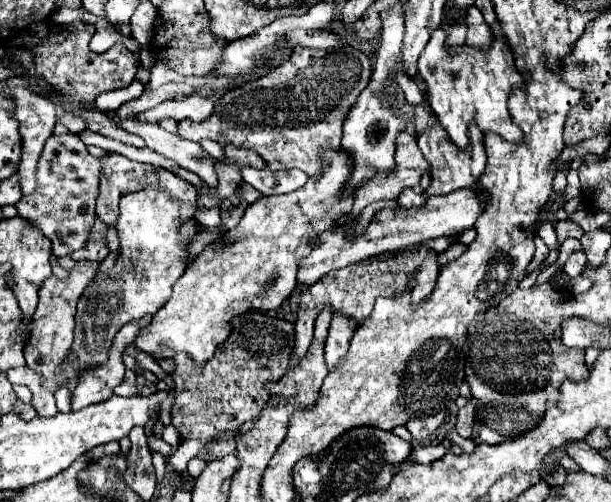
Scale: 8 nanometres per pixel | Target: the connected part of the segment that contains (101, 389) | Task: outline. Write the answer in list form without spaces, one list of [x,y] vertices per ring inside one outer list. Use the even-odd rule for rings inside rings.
[[[146,315],[139,320],[131,321],[124,325],[116,336],[110,351],[106,367],[96,367],[94,371],[86,371],[86,379],[76,387],[74,391],[74,403],[72,411],[78,411],[82,407],[88,407],[92,403],[102,403],[112,397],[112,389],[122,383],[124,379],[124,361],[122,355],[126,351],[126,345],[134,342],[140,329],[152,320],[152,315]]]

